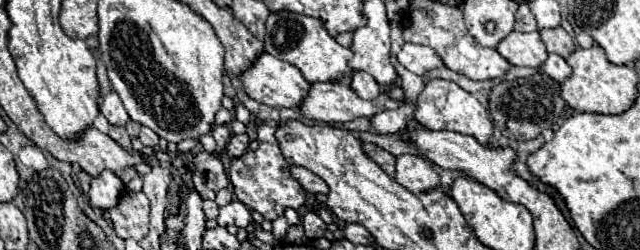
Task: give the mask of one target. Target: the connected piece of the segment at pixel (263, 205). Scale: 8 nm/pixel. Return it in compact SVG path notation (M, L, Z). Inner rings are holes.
M261 124L257 128L257 140L259 148L257 150L247 150L241 158L231 160L229 168L229 180L235 188L235 196L251 210L257 210L263 214L267 220L275 220L277 216L283 216L285 208L295 208L299 210L305 204L305 190L303 186L293 178L291 166L283 158L277 138L275 138L277 126L267 126Z

